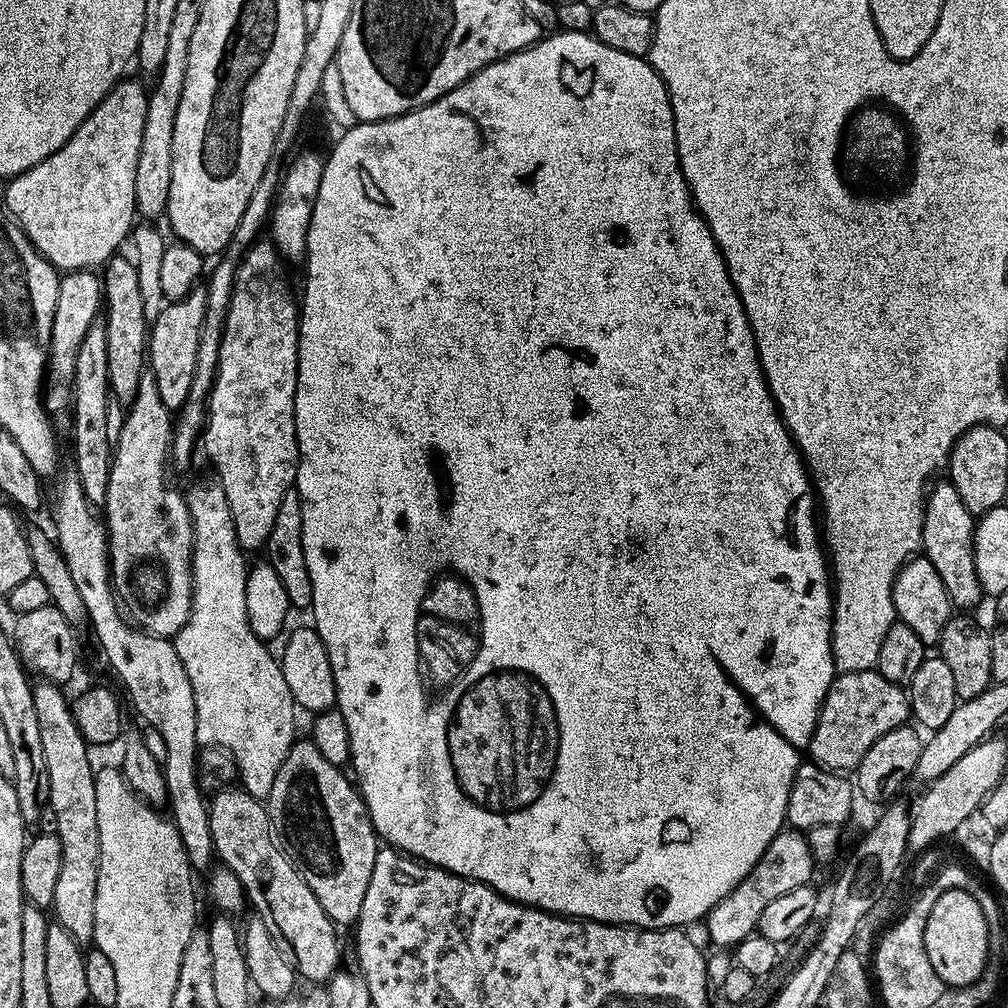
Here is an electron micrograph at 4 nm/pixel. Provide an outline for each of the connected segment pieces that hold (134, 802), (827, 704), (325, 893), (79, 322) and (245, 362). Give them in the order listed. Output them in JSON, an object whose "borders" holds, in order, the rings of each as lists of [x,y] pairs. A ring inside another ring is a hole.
{"borders":[[[[119,767],[99,769],[94,782],[94,794],[98,798],[98,834],[100,835],[100,869],[98,870],[98,898],[94,898],[94,944],[114,966],[115,977],[132,976],[132,980],[140,980],[140,976],[179,976],[179,966],[182,954],[191,934],[198,927],[196,921],[196,888],[192,885],[194,869],[188,862],[188,855],[184,853],[182,838],[178,834],[175,824],[167,815],[159,816],[153,805],[141,800],[124,780],[124,774]]],[[[841,671],[833,680],[820,707],[820,719],[810,745],[811,759],[841,774],[851,773],[862,762],[866,750],[882,734],[905,727],[910,720],[910,696],[901,685],[890,682],[881,672]]],[[[301,739],[282,762],[266,807],[273,829],[294,857],[306,886],[314,890],[322,910],[333,924],[352,926],[360,916],[370,874],[374,874],[378,837],[357,785],[340,772],[343,771],[337,765],[322,758],[311,739]]],[[[91,269],[65,273],[59,282],[58,299],[54,305],[54,326],[48,347],[46,391],[43,393],[44,408],[48,415],[59,418],[69,411],[72,403],[72,379],[78,362],[78,350],[86,338],[86,330],[97,320],[102,308],[103,285],[101,277]]],[[[257,242],[243,253],[242,263],[236,269],[236,281],[232,287],[232,301],[226,314],[224,323],[224,333],[220,343],[220,353],[218,354],[218,370],[216,371],[216,381],[212,387],[212,392],[206,401],[206,423],[202,433],[202,452],[212,459],[212,464],[216,467],[218,482],[224,487],[226,502],[230,502],[230,511],[238,514],[238,535],[240,546],[245,553],[252,554],[265,547],[270,538],[270,529],[274,526],[272,513],[282,506],[282,498],[295,485],[296,471],[300,465],[300,447],[296,441],[296,415],[294,414],[294,402],[296,401],[296,379],[298,378],[298,346],[300,345],[300,313],[298,311],[298,300],[292,297],[292,292],[288,289],[288,280],[284,277],[282,257],[276,250],[275,244],[271,242]]]]}

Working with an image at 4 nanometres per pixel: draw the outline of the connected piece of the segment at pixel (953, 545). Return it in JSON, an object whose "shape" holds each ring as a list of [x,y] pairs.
{"shape":[[[950,482],[943,483],[933,483],[924,502],[924,521],[920,531],[922,552],[930,562],[934,562],[934,570],[938,570],[938,578],[942,578],[942,586],[946,586],[953,605],[960,610],[972,610],[968,608],[974,607],[982,597],[972,549],[976,520],[970,510],[966,510],[958,490],[954,490]]]}

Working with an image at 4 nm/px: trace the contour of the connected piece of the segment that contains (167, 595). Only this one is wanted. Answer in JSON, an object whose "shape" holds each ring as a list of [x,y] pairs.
{"shape":[[[145,370],[142,382],[138,382],[138,394],[134,394],[132,403],[127,405],[121,434],[112,449],[110,486],[106,486],[106,502],[102,505],[102,516],[108,530],[108,570],[112,574],[112,591],[123,615],[139,631],[169,638],[175,638],[182,626],[186,626],[192,609],[192,515],[185,493],[179,492],[168,481],[173,427],[173,413],[162,406],[154,374]]]}

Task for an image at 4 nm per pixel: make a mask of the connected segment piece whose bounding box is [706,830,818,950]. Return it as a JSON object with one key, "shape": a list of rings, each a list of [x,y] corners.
{"shape":[[[782,830],[772,839],[770,846],[758,858],[754,870],[726,894],[709,910],[706,923],[710,930],[713,945],[720,950],[728,950],[742,942],[742,938],[751,936],[758,926],[758,918],[762,918],[762,910],[774,902],[774,898],[782,898],[782,894],[790,894],[790,890],[798,890],[798,886],[809,886],[813,883],[812,871],[818,865],[811,854],[807,835],[800,830]]]}

